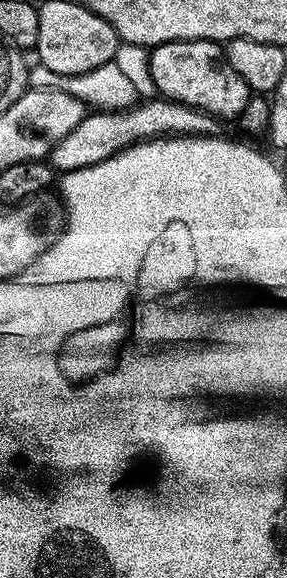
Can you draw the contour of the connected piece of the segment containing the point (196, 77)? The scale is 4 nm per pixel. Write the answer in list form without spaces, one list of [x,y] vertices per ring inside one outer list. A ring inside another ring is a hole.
[[[208,39],[173,41],[150,48],[149,54],[149,73],[152,74],[158,94],[164,99],[171,99],[174,103],[184,103],[190,107],[207,111],[220,121],[238,120],[241,109],[245,109],[245,101],[251,99],[252,91],[247,88],[245,81],[241,81],[241,76],[234,71],[233,65],[227,63],[224,48],[220,44]]]

